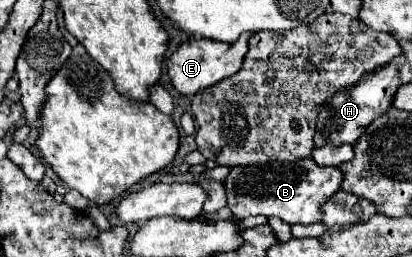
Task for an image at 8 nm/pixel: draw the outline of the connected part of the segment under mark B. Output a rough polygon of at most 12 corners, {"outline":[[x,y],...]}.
{"outline":[[313,158],[237,166],[225,180],[235,218],[315,224],[341,190]]}

